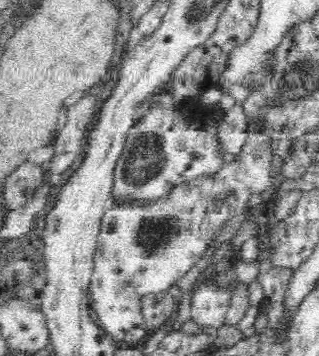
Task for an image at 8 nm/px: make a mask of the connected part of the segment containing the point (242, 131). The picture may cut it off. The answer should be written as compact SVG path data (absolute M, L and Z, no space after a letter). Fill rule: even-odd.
M238 107L238 113L234 109L232 113L225 115L219 122L217 146L222 153L237 156L244 149L244 143L246 143L246 139L250 135L250 124L243 111L243 107ZM242 119L246 119L246 123Z

